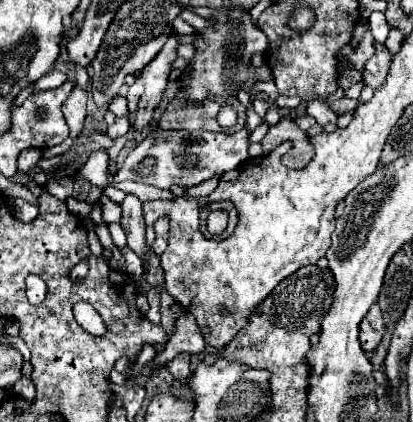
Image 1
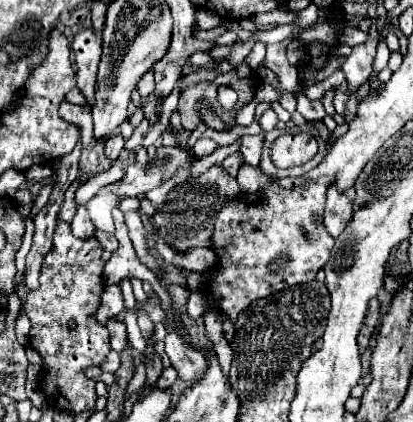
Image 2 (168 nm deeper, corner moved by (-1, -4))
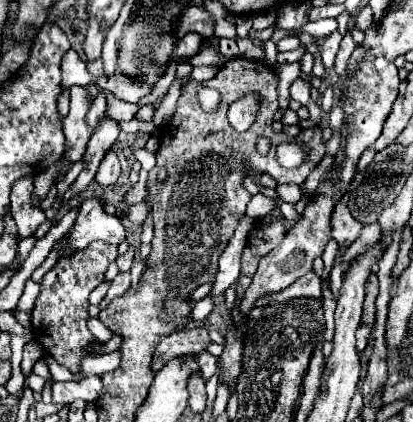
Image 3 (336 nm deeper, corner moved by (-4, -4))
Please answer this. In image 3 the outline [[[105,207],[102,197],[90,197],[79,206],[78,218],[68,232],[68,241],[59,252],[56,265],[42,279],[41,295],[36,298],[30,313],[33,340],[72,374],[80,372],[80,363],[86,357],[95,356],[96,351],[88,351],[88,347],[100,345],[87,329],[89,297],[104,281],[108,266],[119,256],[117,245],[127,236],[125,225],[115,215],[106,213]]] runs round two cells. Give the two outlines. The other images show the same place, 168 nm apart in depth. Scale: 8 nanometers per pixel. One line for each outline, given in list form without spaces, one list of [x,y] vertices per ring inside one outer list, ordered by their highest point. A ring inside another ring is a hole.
[[[90,197],[79,206],[78,218],[68,232],[68,241],[60,250],[59,258],[75,250],[85,249],[92,241],[102,240],[118,245],[126,239],[126,228],[118,217],[106,213],[102,197]]]
[[[102,240],[92,241],[85,249],[75,250],[58,258],[56,265],[41,281],[41,295],[36,298],[33,311],[30,313],[33,340],[38,342],[42,350],[57,363],[67,367],[72,374],[80,372],[80,363],[86,357],[95,356],[96,351],[88,351],[88,347],[100,345],[92,332],[87,329],[89,297],[104,281],[104,273],[118,256],[117,245]]]

